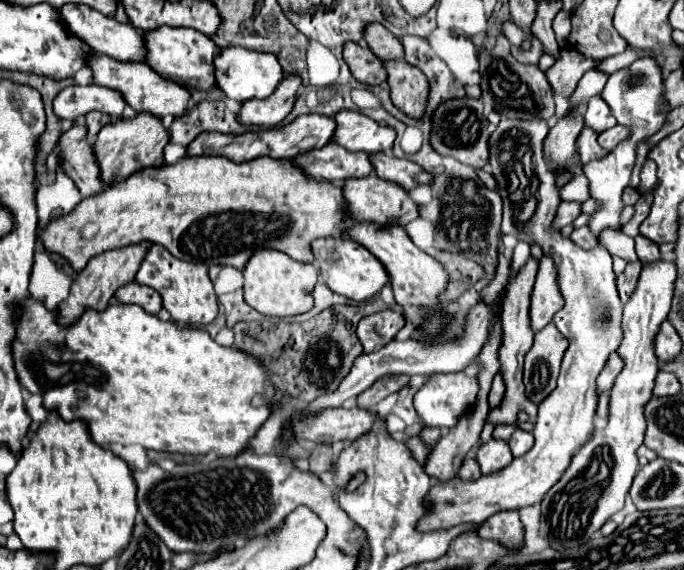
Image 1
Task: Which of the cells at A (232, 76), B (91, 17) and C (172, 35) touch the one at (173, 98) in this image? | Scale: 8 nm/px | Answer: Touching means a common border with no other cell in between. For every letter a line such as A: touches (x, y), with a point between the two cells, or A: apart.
A: apart
B: touches (122, 60)
C: touches (164, 76)

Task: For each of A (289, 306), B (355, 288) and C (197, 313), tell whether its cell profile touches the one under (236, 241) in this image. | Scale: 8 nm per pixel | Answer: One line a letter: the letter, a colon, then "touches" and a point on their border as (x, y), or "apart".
A: touches (276, 250)
B: touches (318, 238)
C: touches (177, 257)

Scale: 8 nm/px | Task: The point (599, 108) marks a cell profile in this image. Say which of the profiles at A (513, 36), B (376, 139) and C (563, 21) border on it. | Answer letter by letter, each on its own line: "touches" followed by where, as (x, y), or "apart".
A: apart
B: apart
C: apart

